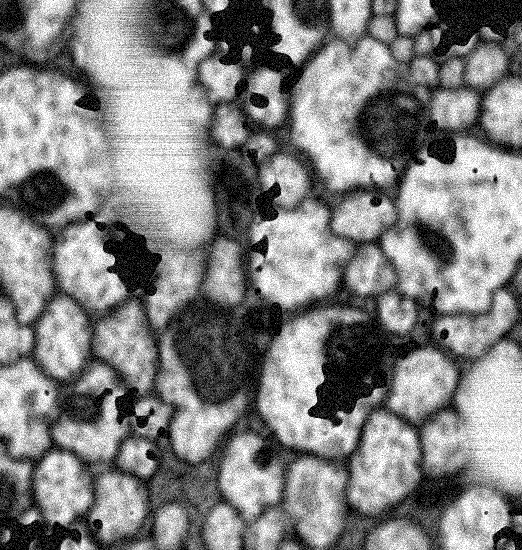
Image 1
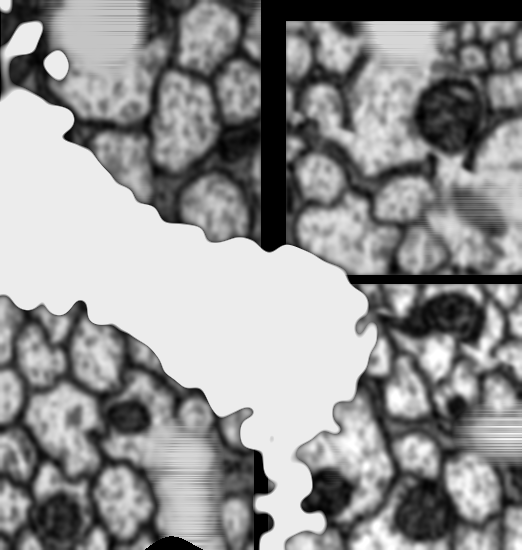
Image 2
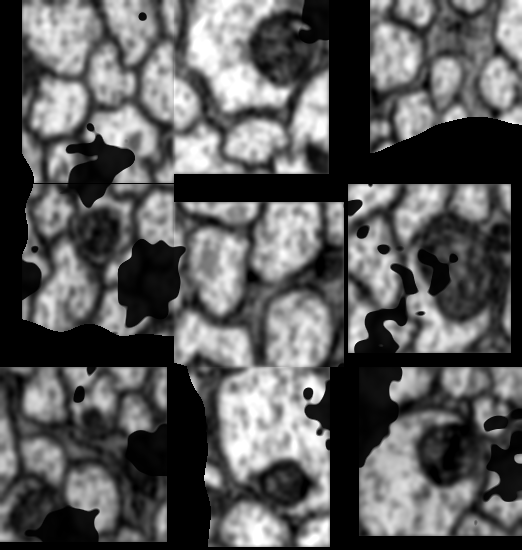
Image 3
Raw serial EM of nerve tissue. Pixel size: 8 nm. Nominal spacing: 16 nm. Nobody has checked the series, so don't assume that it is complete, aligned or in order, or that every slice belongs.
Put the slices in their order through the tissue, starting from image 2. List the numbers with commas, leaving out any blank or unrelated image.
2, 3, 1

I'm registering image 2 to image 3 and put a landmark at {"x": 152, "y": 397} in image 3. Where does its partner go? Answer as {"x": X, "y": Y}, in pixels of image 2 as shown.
{"x": 511, "y": 373}

